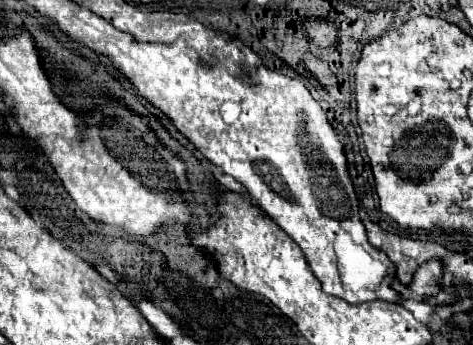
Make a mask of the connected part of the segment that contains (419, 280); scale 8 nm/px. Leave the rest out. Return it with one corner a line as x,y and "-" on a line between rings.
435,257
435,259
429,259
427,263
423,263
415,271
411,285
403,285
399,279
395,279
393,289
399,291
403,301
407,301
407,299
431,299
441,289
445,289
441,277
443,277
443,263
439,261
439,257

